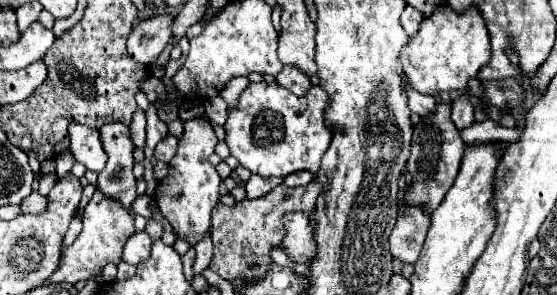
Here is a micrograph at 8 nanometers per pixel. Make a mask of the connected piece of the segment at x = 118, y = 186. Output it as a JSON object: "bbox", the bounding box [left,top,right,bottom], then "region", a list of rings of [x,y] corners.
{"bbox":[97,123,137,209],"region":[[[109,123],[103,125],[99,133],[109,161],[97,179],[97,189],[101,189],[105,195],[117,199],[125,209],[129,209],[133,199],[137,197],[133,177],[135,145],[131,141],[131,129],[129,125]]]}

